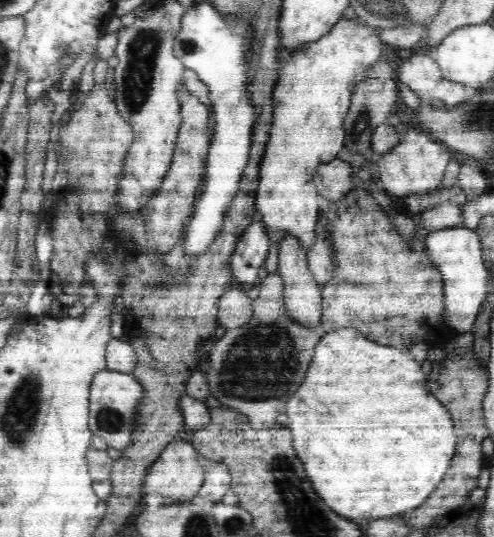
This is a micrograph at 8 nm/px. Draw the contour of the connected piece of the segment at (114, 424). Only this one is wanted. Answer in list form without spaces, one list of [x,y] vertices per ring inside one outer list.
[[[107,369],[98,371],[90,386],[88,426],[92,433],[106,441],[109,448],[127,449],[136,426],[136,407],[143,394],[143,387],[134,376]]]

